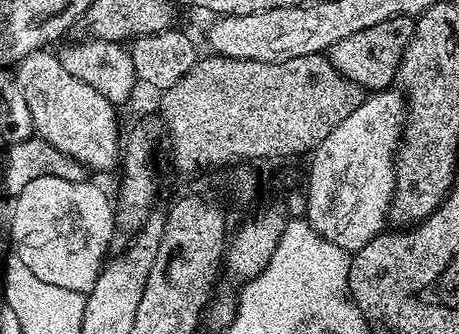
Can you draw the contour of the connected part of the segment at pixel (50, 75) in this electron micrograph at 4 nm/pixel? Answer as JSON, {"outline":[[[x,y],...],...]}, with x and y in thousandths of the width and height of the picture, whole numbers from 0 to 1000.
{"outline":[[[100,147],[72,153],[35,201],[35,234],[61,302],[81,413],[122,434],[131,458],[166,470],[166,482],[194,500],[198,515],[240,512],[246,500],[251,509],[270,452],[261,416],[257,428],[251,311],[240,308],[227,278],[209,278],[200,254],[183,254],[183,243],[157,231],[157,219],[131,195],[124,162],[109,159]]]}

